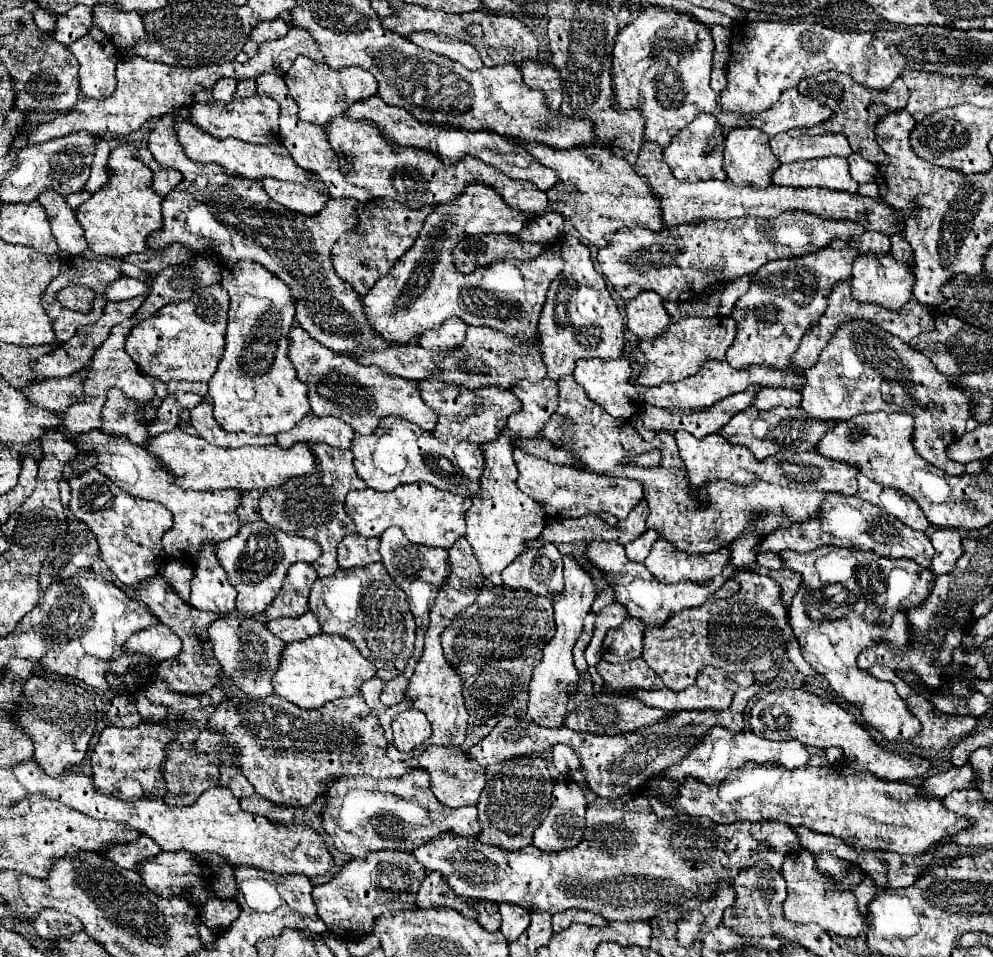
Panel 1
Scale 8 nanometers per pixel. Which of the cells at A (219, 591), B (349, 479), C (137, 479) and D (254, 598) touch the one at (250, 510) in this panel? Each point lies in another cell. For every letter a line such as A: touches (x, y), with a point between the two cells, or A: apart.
A: apart
B: touches (259, 506)
C: touches (236, 509)
D: touches (251, 522)

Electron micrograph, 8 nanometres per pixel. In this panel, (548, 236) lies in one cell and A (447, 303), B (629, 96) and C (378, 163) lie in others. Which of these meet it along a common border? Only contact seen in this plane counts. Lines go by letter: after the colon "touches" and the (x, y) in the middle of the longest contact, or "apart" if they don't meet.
A: touches (521, 228)
B: apart
C: touches (539, 216)

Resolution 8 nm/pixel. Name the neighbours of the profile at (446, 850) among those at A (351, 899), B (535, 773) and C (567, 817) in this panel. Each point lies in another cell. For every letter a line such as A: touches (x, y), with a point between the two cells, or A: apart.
A: touches (418, 862)
B: touches (501, 847)
C: touches (562, 849)

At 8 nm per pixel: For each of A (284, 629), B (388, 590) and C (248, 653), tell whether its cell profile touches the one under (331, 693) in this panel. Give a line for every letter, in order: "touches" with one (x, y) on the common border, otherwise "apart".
A: touches (303, 638)
B: touches (354, 646)
C: touches (277, 669)

